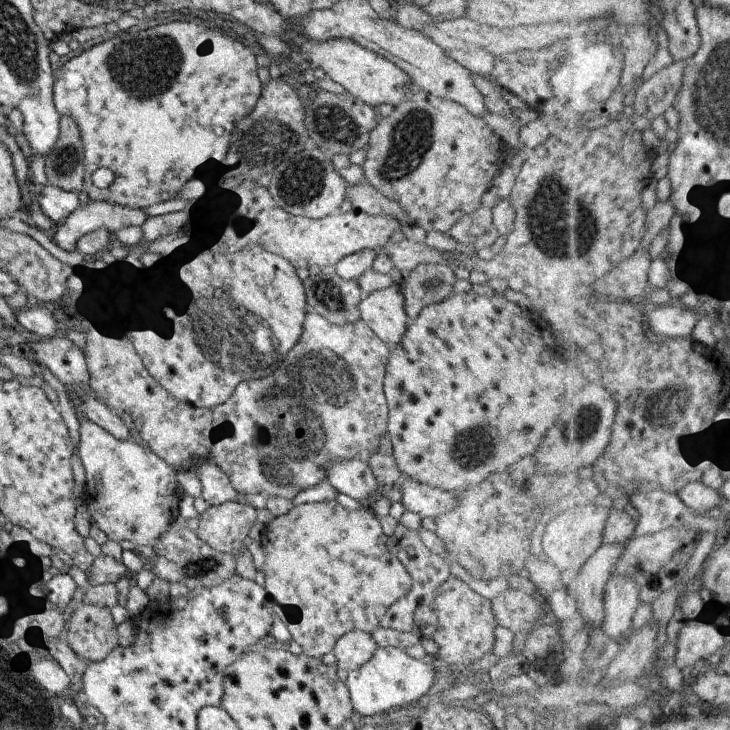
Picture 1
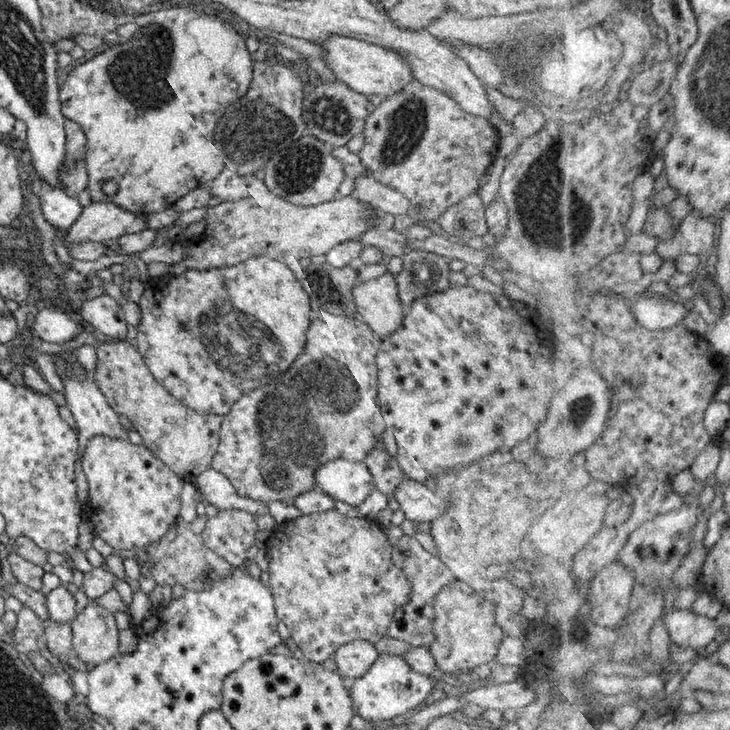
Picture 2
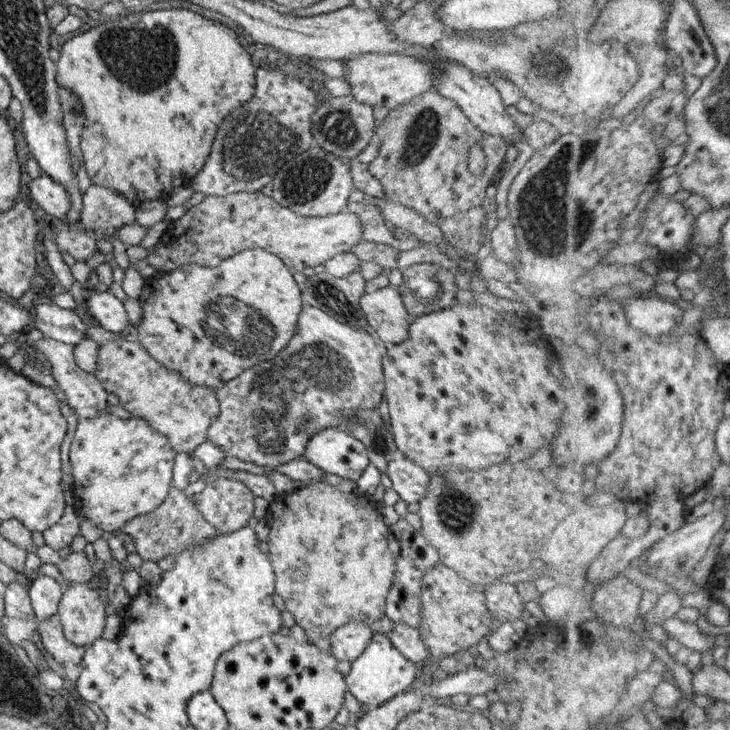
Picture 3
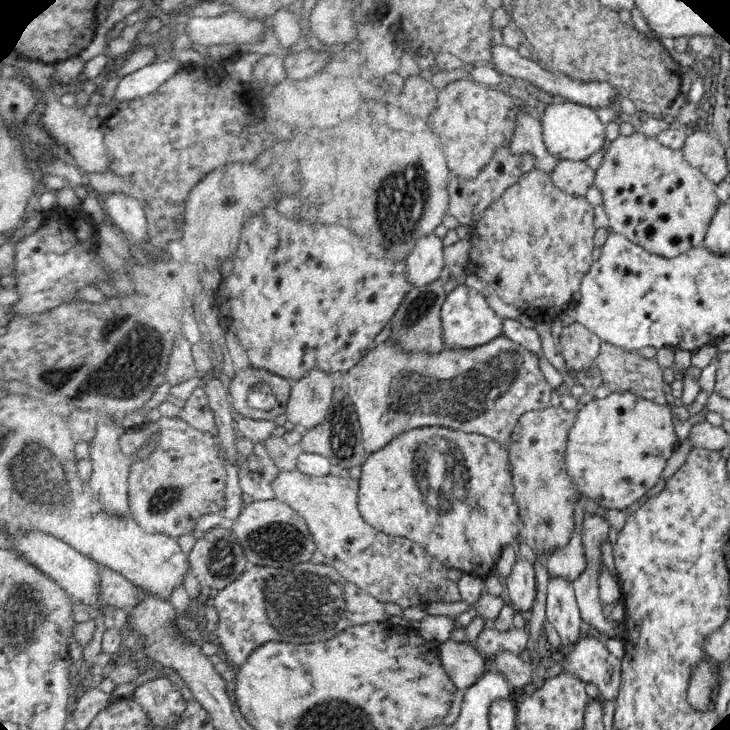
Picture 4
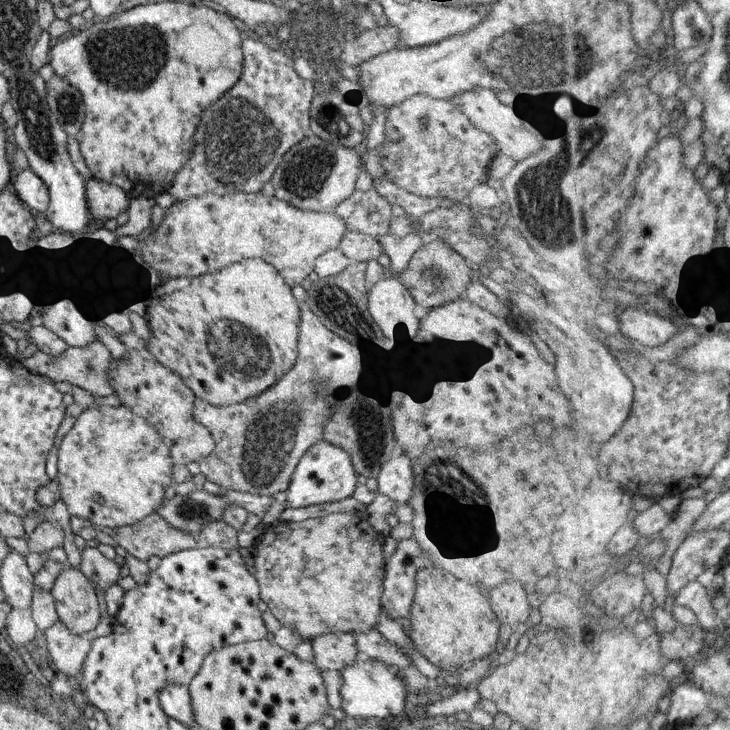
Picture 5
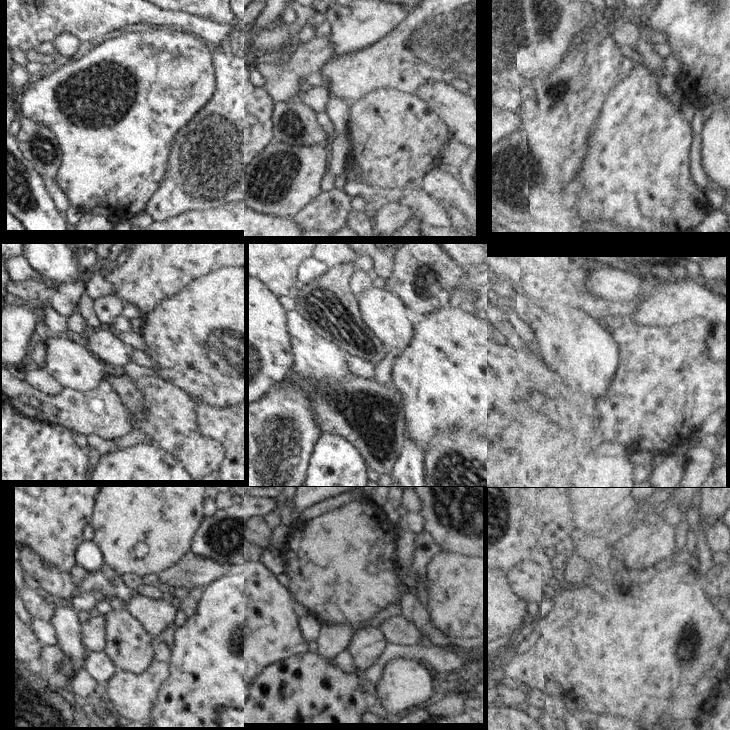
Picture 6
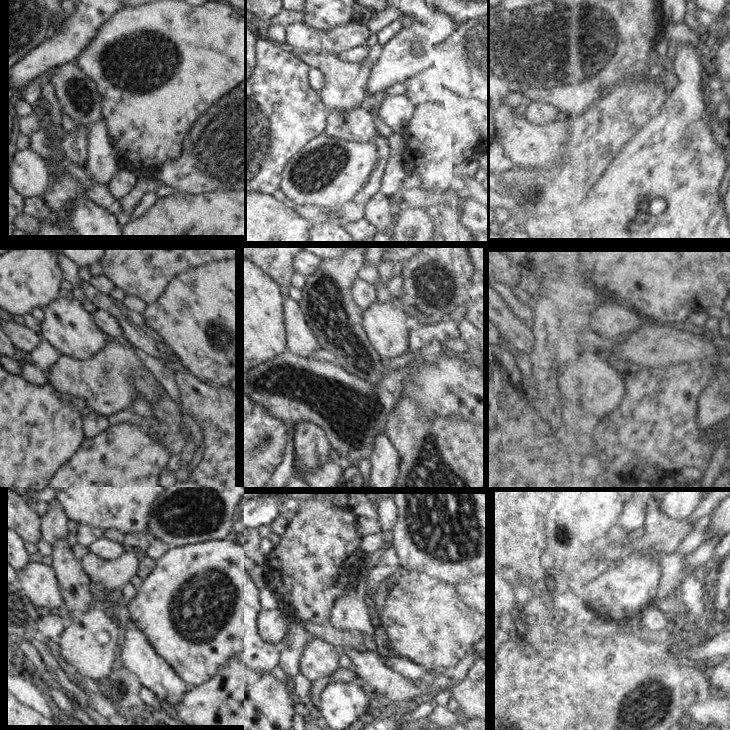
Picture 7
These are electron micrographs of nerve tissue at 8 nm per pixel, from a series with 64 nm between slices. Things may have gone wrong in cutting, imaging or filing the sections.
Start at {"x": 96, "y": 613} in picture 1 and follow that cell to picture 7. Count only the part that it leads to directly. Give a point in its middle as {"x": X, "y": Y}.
{"x": 72, "y": 582}

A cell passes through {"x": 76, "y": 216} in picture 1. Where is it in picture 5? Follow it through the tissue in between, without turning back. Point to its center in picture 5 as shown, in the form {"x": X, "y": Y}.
{"x": 103, "y": 201}

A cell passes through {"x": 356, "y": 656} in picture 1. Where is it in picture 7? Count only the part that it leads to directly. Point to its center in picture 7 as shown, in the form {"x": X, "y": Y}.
{"x": 319, "y": 659}

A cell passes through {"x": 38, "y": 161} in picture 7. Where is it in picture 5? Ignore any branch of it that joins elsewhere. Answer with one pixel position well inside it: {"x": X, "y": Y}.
{"x": 33, "y": 194}

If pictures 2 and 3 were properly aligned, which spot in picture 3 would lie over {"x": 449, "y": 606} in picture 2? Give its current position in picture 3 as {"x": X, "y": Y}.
{"x": 444, "y": 592}

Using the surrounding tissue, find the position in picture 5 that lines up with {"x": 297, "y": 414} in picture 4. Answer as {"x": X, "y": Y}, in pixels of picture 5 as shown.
{"x": 389, "y": 290}

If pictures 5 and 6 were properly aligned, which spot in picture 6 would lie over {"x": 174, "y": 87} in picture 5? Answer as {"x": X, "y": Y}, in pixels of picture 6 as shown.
{"x": 150, "y": 118}

